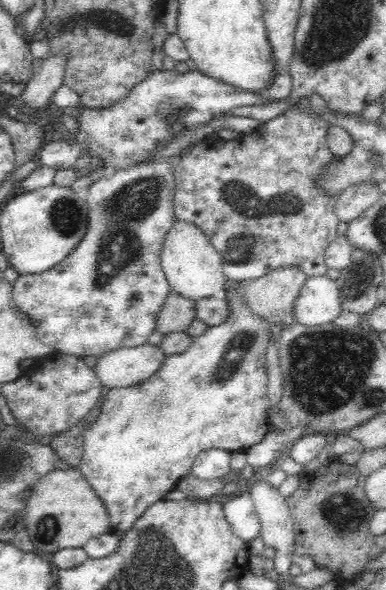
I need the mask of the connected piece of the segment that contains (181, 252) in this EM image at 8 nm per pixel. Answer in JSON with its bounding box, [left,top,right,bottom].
[160,222,228,300]

